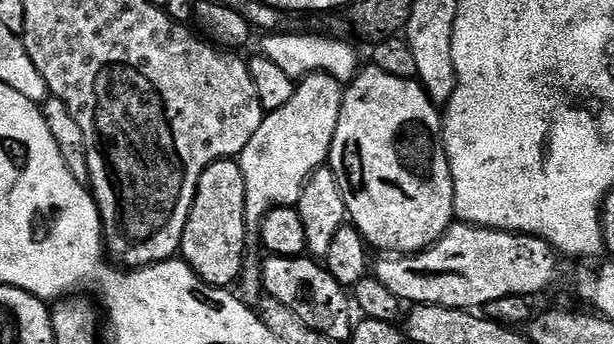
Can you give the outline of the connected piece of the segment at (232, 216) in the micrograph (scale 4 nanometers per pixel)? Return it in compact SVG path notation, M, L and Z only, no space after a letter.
M228 158L213 162L199 179L191 213L185 222L181 259L206 284L212 284L214 288L230 289L243 274L245 257L248 255L247 231L245 174L241 174L239 161Z

